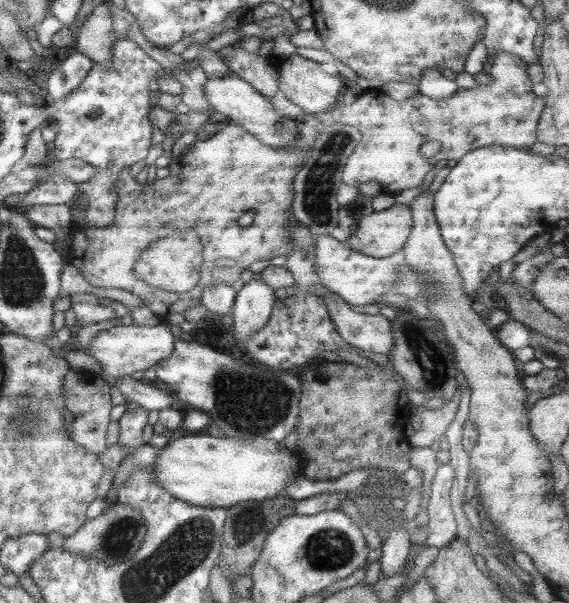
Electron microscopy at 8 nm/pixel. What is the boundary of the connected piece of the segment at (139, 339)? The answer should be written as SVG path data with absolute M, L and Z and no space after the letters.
M163 318L163 323L159 322L155 326L140 326L139 324L131 324L128 326L124 326L124 325L118 324L116 326L110 327L107 331L99 331L94 337L92 337L92 339L90 339L90 343L88 343L88 347L86 347L86 349L84 349L83 352L87 353L88 356L91 356L92 358L94 358L94 360L96 362L98 362L98 364L100 365L100 368L101 368L100 376L102 376L102 374L104 374L104 376L105 376L104 382L109 387L110 402L112 404L112 407L114 407L117 405L125 405L126 404L124 397L122 397L122 395L118 392L118 389L116 389L116 386L115 386L116 378L120 377L120 376L130 375L133 372L145 371L146 369L150 368L152 365L156 365L160 360L166 359L168 356L170 356L172 354L172 349L174 349L174 341L175 341L175 337L172 335L172 333L170 333L170 329L168 328L168 325L164 324L164 318Z

